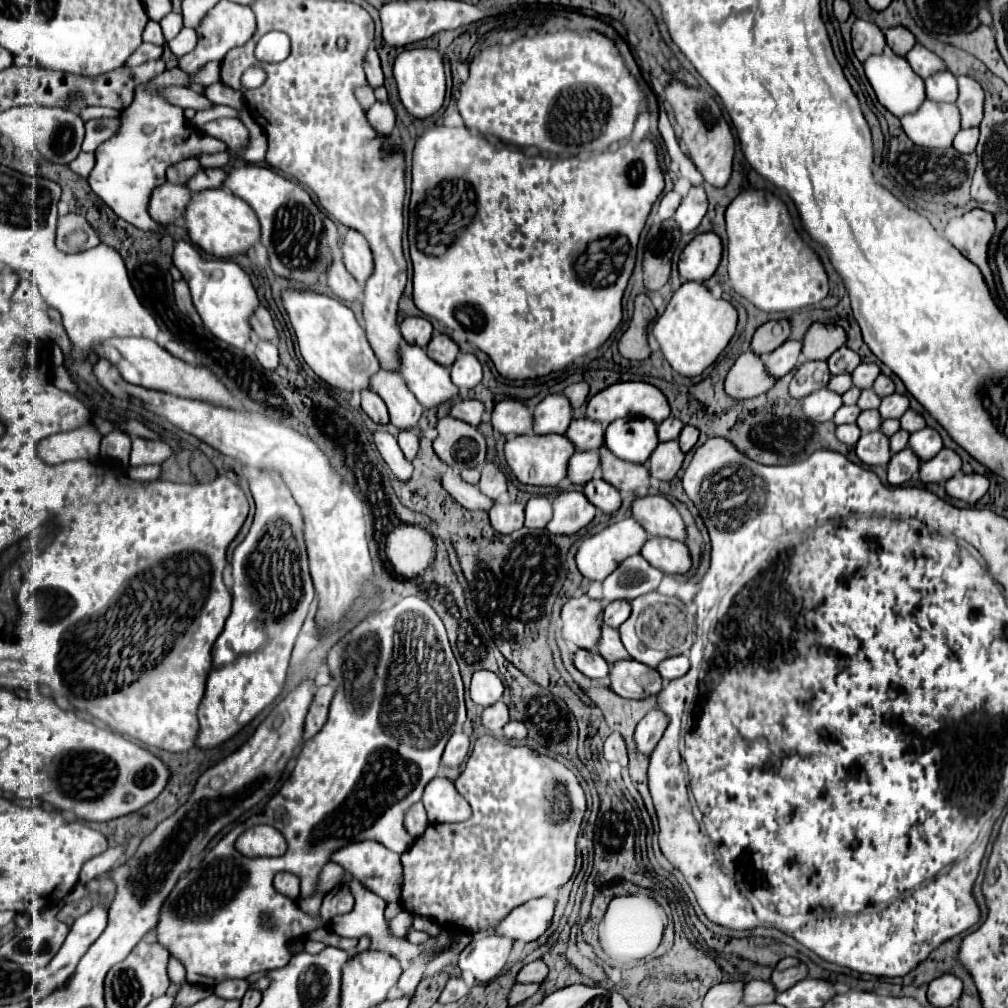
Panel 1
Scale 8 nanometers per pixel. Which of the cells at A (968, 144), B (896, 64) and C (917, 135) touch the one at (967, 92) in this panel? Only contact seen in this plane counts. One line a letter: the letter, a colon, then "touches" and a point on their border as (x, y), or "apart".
A: touches (969, 127)
B: apart
C: touches (958, 113)

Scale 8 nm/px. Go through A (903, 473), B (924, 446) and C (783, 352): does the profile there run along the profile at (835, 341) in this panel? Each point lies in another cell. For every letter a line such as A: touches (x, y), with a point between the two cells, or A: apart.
A: apart
B: apart
C: touches (800, 349)

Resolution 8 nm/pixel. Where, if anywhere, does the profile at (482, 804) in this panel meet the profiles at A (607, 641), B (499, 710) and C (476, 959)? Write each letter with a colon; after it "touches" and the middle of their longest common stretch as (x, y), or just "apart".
A: apart
B: touches (493, 735)
C: touches (481, 931)

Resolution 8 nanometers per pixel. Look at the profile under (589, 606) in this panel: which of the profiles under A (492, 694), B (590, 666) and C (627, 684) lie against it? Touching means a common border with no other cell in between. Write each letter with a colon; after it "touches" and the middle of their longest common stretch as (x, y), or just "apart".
A: apart
B: touches (586, 649)
C: apart

